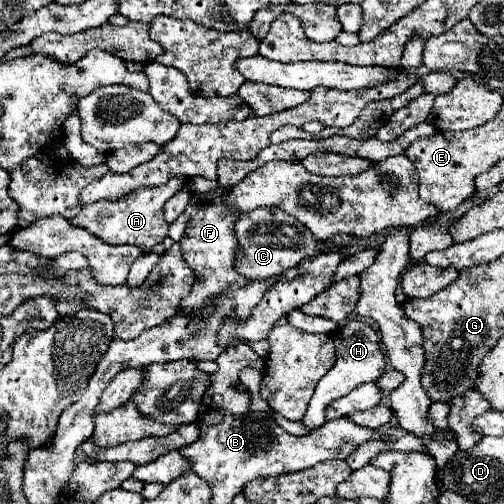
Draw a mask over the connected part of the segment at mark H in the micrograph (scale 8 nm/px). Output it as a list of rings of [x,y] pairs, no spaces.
[[[351,319],[347,321],[335,335],[333,335],[333,343],[335,343],[335,353],[337,353],[337,361],[333,365],[333,369],[317,383],[315,393],[309,401],[309,407],[305,411],[303,423],[307,429],[315,429],[321,427],[327,419],[325,419],[325,409],[329,407],[331,401],[345,397],[349,391],[353,391],[355,387],[377,379],[383,371],[385,371],[385,353],[383,349],[379,349],[381,339],[375,335],[375,331],[369,331],[367,321],[363,319]]]

